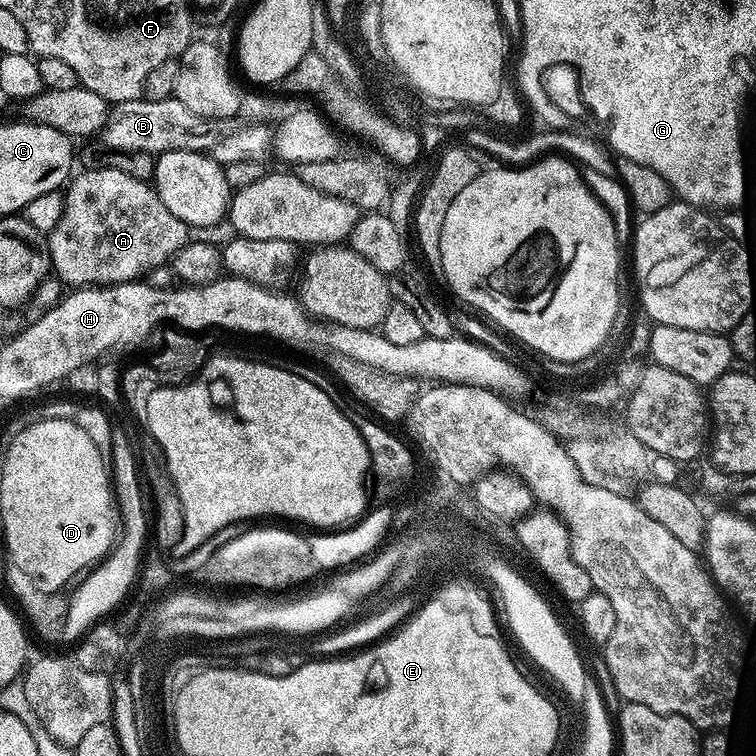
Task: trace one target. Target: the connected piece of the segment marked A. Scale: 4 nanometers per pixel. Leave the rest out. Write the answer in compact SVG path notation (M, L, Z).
M84 168L71 177L67 185L64 210L58 226L47 233L46 247L51 260L51 271L68 286L103 286L130 284L139 281L154 267L165 266L172 255L190 239L190 229L182 218L174 218L158 198L149 181L130 178L122 170Z

